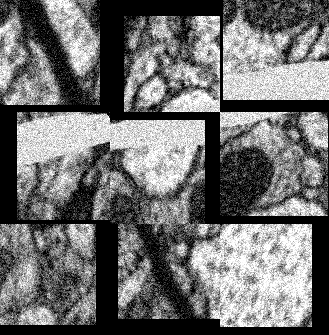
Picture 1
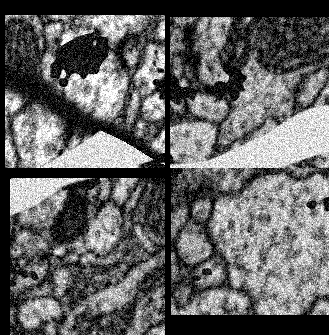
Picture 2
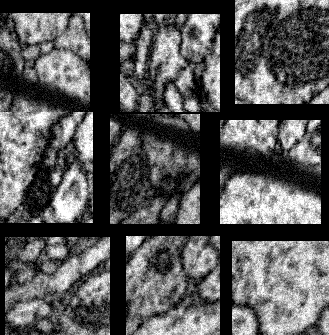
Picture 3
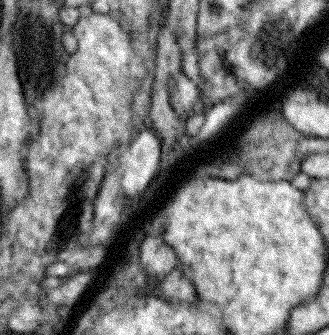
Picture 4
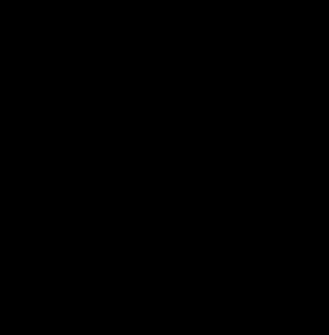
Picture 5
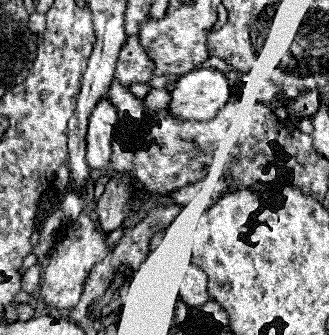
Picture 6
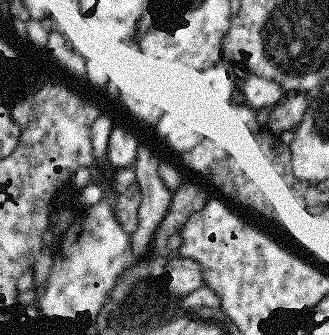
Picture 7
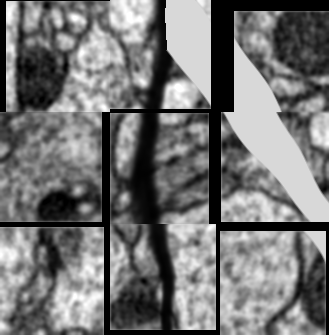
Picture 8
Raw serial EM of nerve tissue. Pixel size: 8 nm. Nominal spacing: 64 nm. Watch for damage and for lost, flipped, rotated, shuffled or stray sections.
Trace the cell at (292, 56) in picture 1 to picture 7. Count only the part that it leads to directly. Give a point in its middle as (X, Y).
(290, 113)

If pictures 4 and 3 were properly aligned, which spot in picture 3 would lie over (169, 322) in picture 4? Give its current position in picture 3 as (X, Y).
(205, 330)

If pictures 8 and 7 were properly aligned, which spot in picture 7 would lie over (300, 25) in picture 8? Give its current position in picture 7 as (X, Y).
(292, 18)

